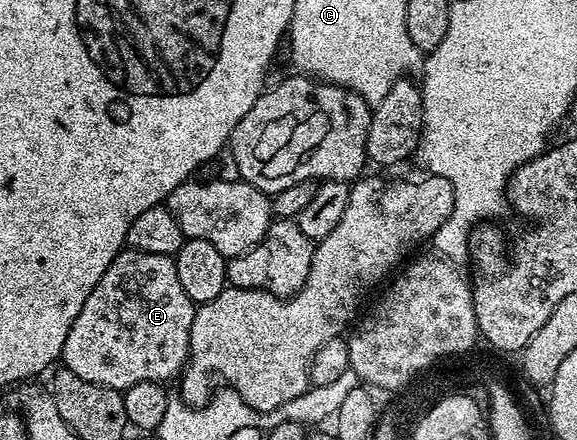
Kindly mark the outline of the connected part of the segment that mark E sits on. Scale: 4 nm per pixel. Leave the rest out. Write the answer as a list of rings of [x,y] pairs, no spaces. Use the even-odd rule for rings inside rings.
[[[123,249],[115,261],[107,265],[103,277],[99,277],[99,285],[91,289],[91,297],[83,301],[83,309],[79,309],[79,317],[75,317],[71,333],[67,333],[60,362],[71,369],[71,373],[83,377],[83,381],[98,383],[122,393],[131,385],[139,385],[139,381],[169,381],[188,360],[191,321],[196,312],[197,307],[191,297],[187,297],[187,293],[183,293],[183,285],[179,285],[179,273],[175,273],[170,256]]]

